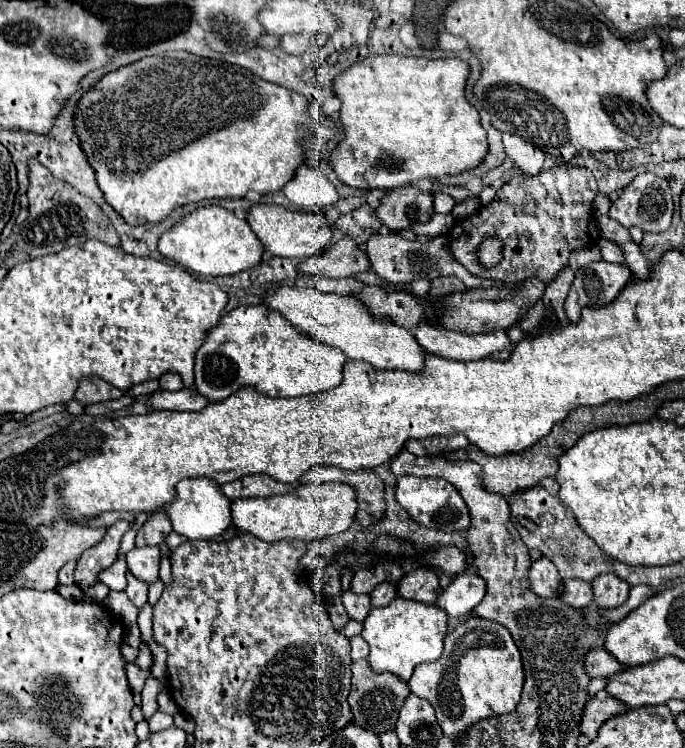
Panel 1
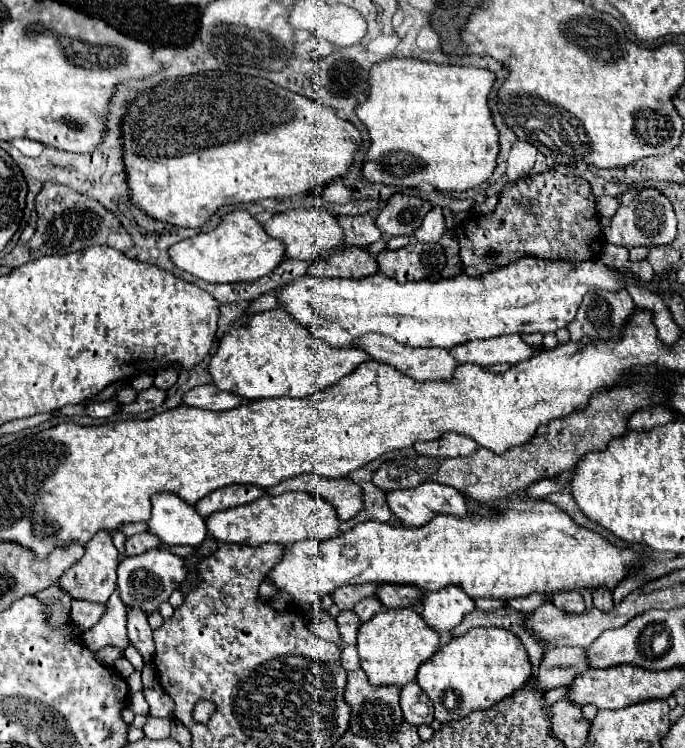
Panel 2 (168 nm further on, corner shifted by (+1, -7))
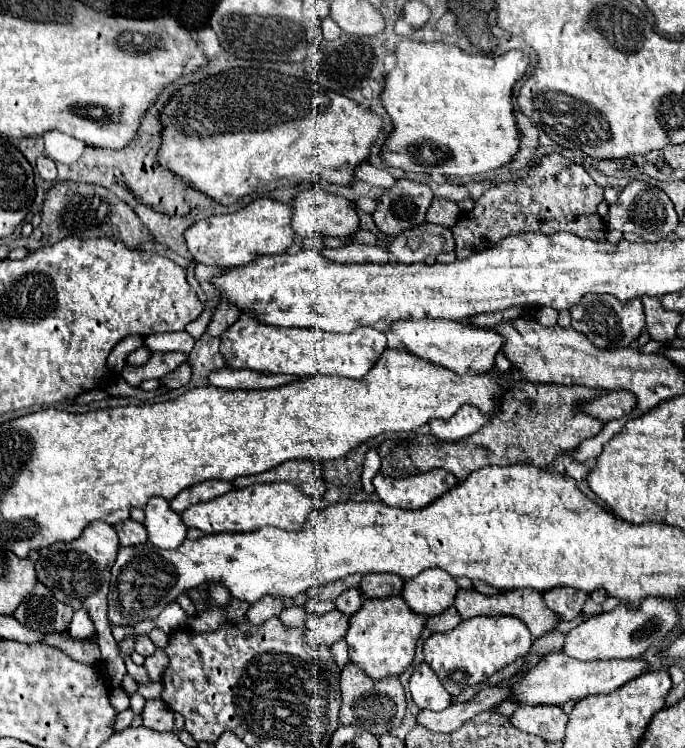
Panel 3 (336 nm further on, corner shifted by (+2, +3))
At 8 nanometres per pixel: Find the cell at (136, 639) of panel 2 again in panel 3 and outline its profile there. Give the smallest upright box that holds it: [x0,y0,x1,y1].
[136,636,156,658]

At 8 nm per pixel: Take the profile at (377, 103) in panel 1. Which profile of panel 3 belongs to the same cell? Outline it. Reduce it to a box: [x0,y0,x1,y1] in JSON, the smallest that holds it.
[382,40,530,176]

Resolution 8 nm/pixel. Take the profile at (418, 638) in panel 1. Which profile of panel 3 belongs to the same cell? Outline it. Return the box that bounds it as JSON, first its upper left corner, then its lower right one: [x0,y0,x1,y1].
[344,596,426,678]

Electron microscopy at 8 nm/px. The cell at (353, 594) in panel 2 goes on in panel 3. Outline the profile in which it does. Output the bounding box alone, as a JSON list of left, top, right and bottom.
[306,580,348,602]

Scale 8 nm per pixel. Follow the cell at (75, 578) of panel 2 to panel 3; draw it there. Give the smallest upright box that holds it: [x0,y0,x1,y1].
[36,522,126,688]

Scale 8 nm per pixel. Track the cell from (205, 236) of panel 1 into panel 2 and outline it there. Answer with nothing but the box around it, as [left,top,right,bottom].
[169,210,283,282]

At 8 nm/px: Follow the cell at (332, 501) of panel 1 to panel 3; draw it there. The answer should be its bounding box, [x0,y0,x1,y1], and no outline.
[182,484,314,534]

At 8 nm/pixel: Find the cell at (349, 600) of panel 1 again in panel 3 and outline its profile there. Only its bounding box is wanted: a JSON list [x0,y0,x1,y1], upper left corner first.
[304,610,348,646]

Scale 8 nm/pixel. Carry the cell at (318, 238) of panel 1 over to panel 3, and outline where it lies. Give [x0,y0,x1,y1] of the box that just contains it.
[292,188,360,238]

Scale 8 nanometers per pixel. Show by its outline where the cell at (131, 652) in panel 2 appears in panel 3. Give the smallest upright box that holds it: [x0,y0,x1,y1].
[142,698,174,732]

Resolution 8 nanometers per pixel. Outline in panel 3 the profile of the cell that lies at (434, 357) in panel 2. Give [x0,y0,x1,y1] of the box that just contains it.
[392,318,504,374]

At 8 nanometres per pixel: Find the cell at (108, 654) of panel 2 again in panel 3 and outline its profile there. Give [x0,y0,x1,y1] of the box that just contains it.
[42,634,100,666]

